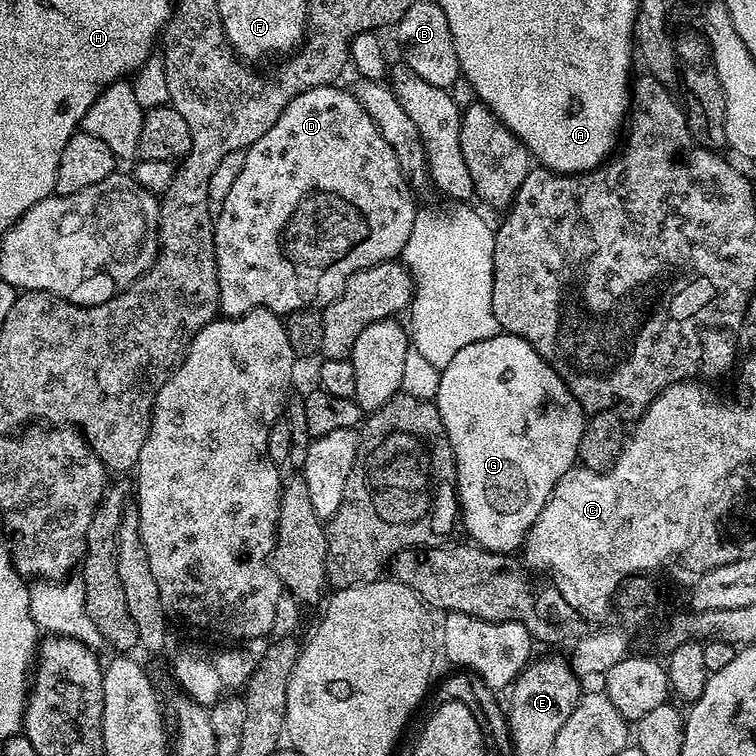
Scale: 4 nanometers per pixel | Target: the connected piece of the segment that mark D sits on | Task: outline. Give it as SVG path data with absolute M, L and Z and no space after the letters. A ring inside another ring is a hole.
M341 86L326 88L311 88L298 94L282 110L278 122L258 138L258 142L251 144L244 152L242 174L230 186L230 194L219 205L212 225L212 237L216 247L216 281L220 291L220 312L225 317L235 318L251 312L253 308L266 308L269 312L287 314L296 312L300 308L313 306L327 306L334 303L344 290L344 285L355 277L357 272L365 268L375 268L377 264L392 262L403 253L406 238L410 238L410 230L414 230L414 218L418 211L416 200L412 197L413 185L400 165L400 159L394 154L390 142L382 138L382 134L366 114L366 110L358 102L358 98L351 91Z

